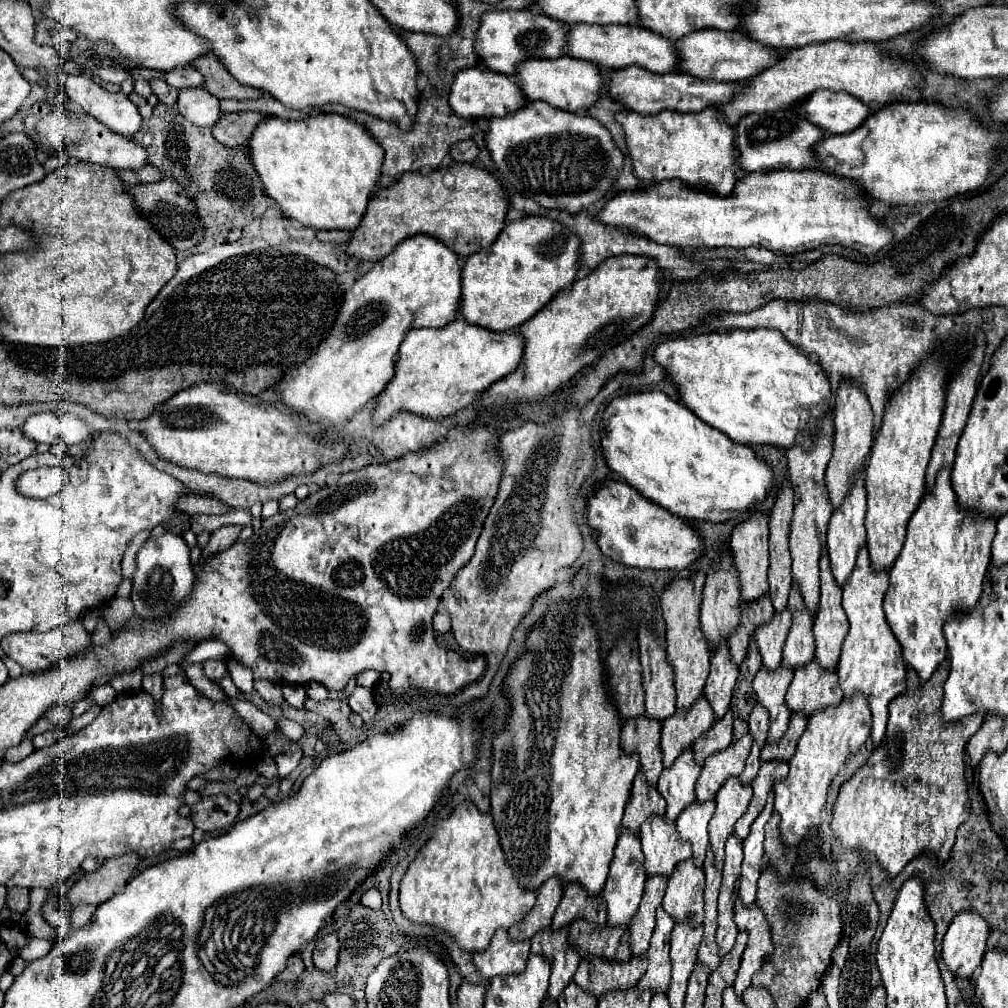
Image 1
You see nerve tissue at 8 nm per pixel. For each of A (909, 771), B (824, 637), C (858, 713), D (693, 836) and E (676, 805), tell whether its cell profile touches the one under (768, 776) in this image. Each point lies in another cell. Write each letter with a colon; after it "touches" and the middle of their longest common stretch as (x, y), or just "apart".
A: apart
B: apart
C: touches (784, 777)
D: apart
E: apart

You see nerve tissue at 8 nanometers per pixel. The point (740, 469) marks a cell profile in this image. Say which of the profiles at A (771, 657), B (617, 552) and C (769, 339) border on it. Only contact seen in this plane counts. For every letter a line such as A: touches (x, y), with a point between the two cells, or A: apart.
A: apart
B: touches (652, 501)
C: touches (714, 427)

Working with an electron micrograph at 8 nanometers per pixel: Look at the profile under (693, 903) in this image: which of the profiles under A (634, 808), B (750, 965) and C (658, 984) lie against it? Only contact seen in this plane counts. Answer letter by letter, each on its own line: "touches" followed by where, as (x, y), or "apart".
A: apart
B: apart
C: touches (668, 913)

